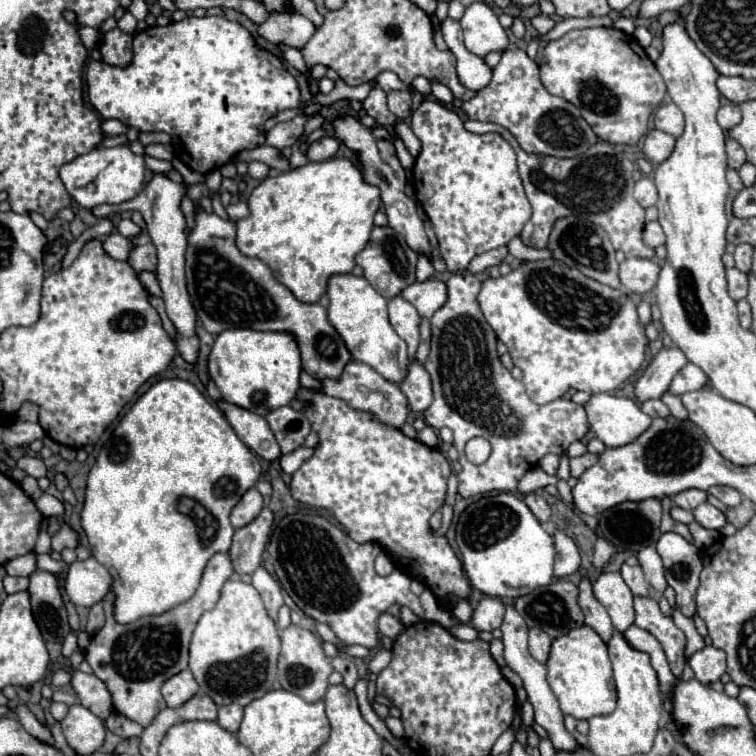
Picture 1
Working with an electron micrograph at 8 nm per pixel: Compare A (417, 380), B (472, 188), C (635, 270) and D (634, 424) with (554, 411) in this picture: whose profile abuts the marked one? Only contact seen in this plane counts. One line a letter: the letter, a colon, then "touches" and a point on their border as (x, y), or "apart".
A: touches (431, 387)
B: touches (457, 272)
C: apart
D: touches (586, 417)

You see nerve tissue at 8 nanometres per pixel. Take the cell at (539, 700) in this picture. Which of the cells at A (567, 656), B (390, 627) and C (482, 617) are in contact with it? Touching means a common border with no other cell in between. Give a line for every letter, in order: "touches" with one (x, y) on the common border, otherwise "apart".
A: touches (553, 691)
B: apart
C: touches (503, 615)

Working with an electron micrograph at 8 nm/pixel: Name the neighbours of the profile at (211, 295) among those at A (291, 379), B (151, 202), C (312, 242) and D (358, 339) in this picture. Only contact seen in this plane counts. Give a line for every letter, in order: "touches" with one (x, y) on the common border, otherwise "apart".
A: touches (269, 331)
B: touches (186, 280)
C: touches (269, 268)
D: touches (339, 334)

